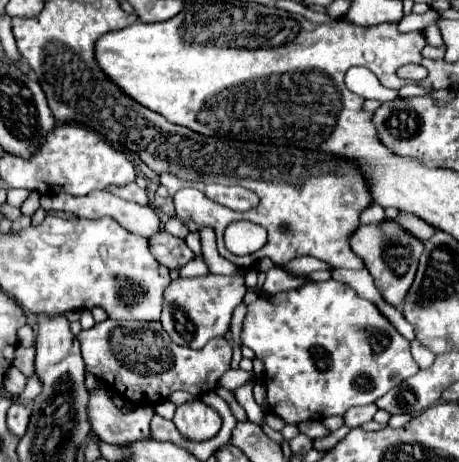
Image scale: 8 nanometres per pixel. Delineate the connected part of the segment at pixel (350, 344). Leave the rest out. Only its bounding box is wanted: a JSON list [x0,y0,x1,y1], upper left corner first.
[240,280,418,424]

